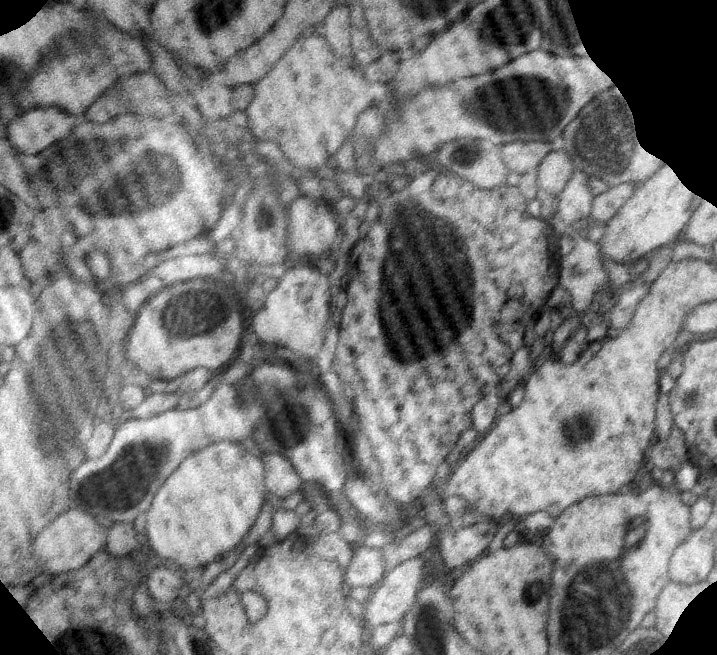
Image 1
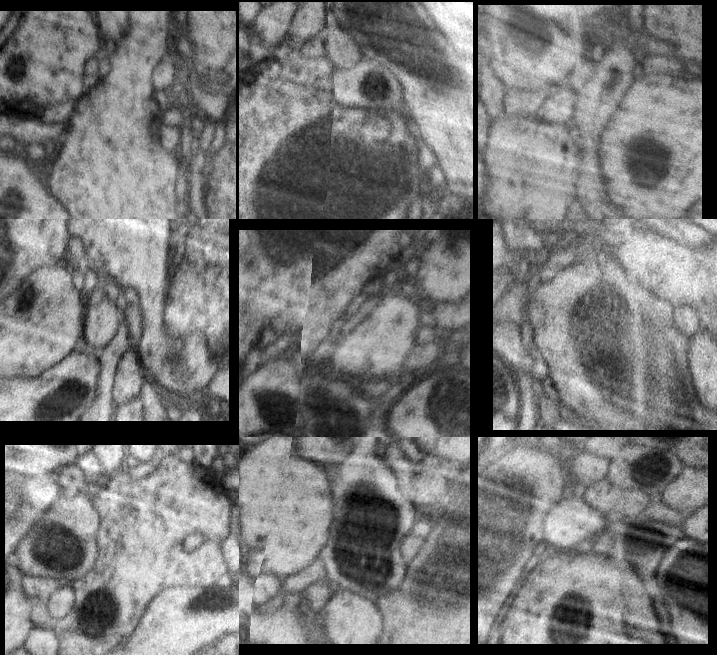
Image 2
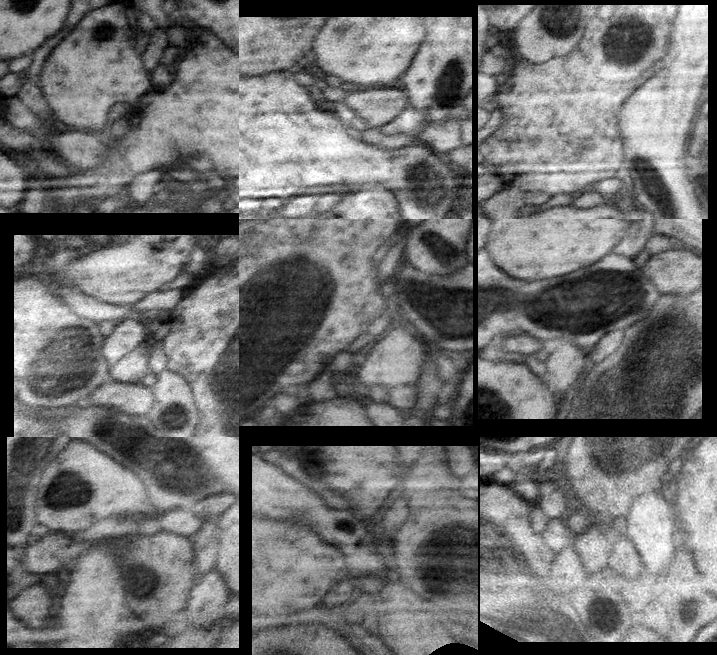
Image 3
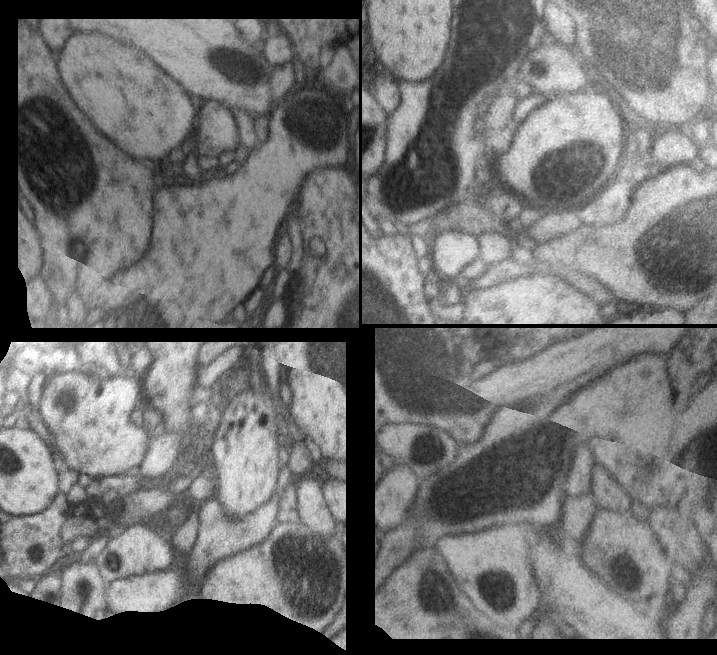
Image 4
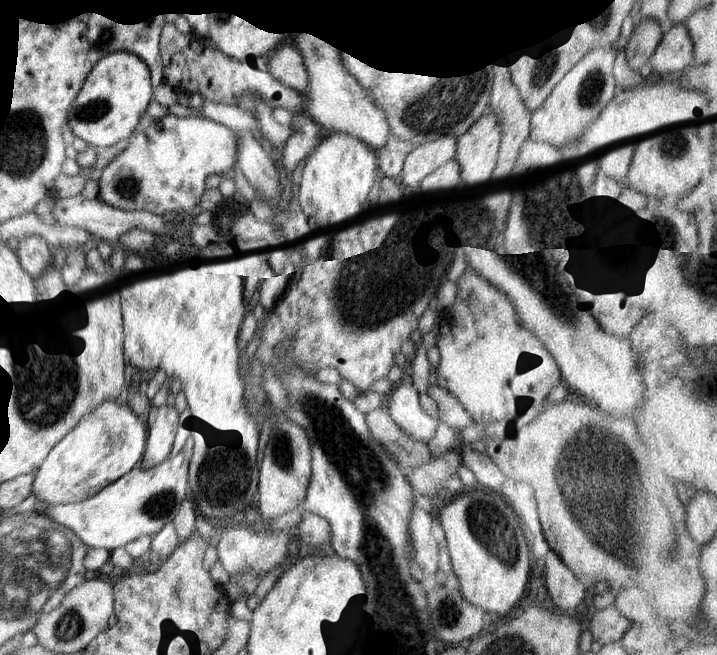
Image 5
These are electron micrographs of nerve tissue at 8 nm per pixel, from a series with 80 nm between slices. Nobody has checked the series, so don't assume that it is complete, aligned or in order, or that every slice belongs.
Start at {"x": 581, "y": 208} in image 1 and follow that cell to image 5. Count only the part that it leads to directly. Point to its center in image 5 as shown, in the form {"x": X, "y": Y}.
{"x": 425, "y": 159}

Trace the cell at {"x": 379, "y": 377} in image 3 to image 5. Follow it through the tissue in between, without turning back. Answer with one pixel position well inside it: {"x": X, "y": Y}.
{"x": 405, "y": 413}

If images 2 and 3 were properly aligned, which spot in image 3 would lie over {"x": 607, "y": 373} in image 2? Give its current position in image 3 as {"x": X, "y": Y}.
{"x": 488, "y": 550}

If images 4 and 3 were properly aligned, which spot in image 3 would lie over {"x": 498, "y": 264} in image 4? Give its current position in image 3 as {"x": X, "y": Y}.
{"x": 392, "y": 401}

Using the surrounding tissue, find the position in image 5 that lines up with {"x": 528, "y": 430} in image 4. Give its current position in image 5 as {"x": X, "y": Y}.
{"x": 540, "y": 224}

